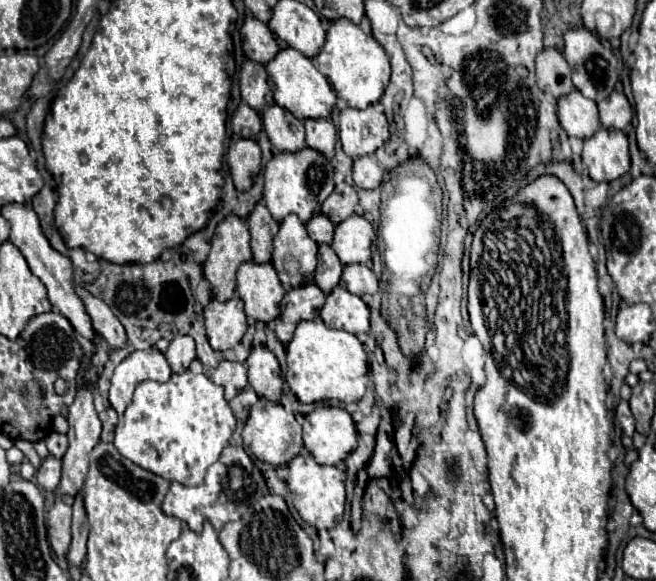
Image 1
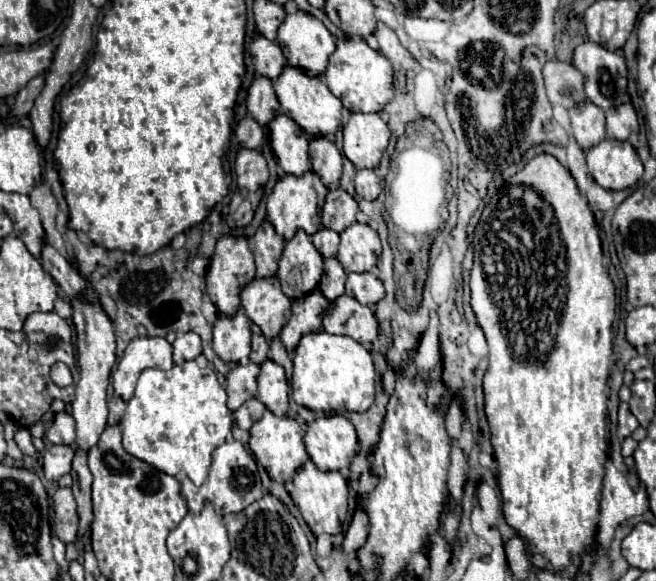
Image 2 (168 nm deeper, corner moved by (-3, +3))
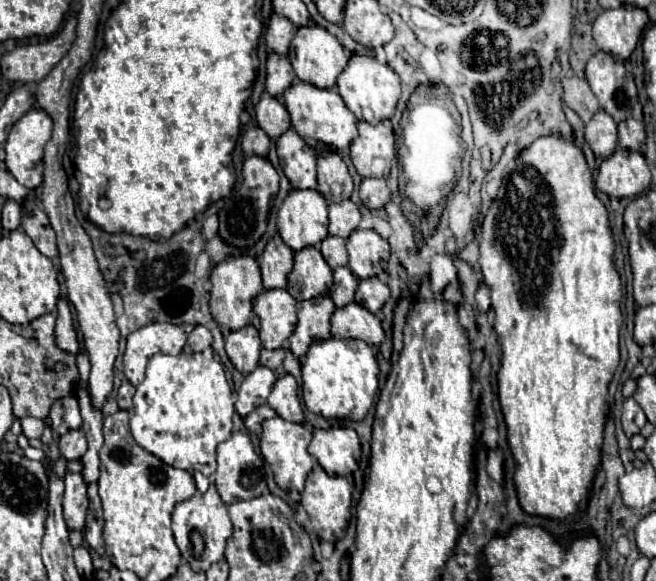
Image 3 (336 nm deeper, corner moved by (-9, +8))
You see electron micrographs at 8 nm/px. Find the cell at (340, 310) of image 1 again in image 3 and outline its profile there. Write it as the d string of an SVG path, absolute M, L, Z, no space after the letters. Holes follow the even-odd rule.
M350 303L336 309L332 317L332 335L336 339L362 339L368 345L380 345L384 341L384 329L380 319L358 303Z

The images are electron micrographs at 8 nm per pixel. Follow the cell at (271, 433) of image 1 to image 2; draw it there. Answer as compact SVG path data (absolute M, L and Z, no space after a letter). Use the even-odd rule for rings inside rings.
M264 410L262 418L250 428L250 450L254 458L268 470L270 478L276 482L288 482L294 472L308 460L306 446L302 442L304 428L290 416L276 416L270 410Z

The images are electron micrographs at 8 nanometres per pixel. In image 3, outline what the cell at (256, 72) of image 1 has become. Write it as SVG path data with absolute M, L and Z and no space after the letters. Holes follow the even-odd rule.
M264 93L256 105L256 121L270 139L278 139L290 129L290 115L286 113L286 107L268 93Z

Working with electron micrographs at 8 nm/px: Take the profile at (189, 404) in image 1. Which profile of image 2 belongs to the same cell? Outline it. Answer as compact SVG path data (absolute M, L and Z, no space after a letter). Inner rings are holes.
M194 360L174 366L168 372L156 368L144 370L120 422L124 450L177 478L181 490L184 478L190 478L196 486L206 482L212 454L226 442L234 424L232 412L226 406L226 390L214 372L210 365L198 368Z

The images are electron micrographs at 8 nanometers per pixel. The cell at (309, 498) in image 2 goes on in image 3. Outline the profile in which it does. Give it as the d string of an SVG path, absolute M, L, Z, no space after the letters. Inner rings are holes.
M316 465L306 479L306 487L304 487L300 503L306 509L310 525L314 527L320 539L336 543L338 539L344 537L348 519L350 519L350 505L352 505L352 487L344 477L332 477L320 465Z

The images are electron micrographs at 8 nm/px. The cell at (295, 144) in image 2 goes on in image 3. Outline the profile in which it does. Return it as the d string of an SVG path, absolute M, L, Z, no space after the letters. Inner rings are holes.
M290 129L278 141L278 157L292 189L316 189L316 153Z

